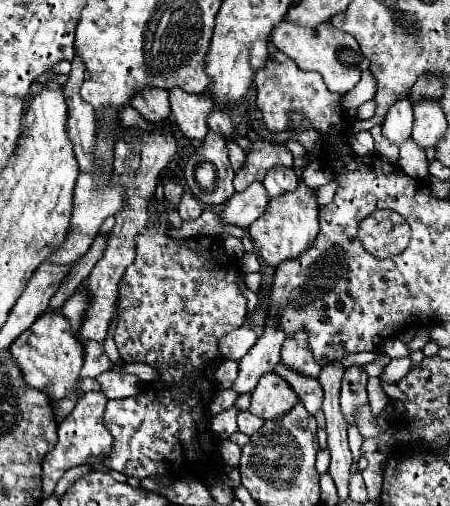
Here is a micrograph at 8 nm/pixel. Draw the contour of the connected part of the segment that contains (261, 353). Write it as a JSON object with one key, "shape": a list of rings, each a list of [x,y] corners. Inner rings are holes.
{"shape":[[[269,322],[265,324],[265,332],[263,336],[257,340],[257,344],[241,358],[239,362],[239,374],[231,386],[231,390],[235,390],[237,394],[245,394],[245,392],[253,392],[253,388],[257,386],[259,378],[271,370],[275,370],[275,366],[279,364],[279,350],[285,342],[285,334],[279,332],[279,328]]]}

